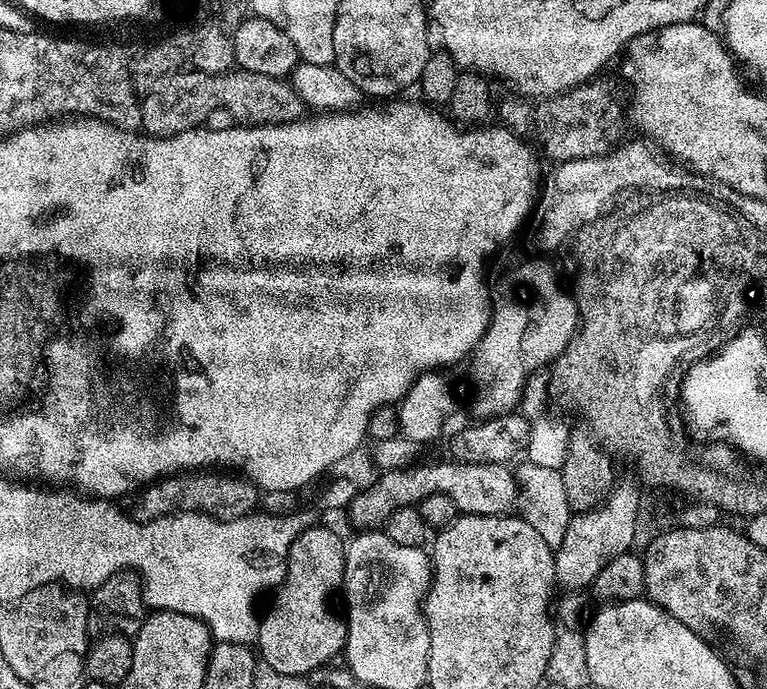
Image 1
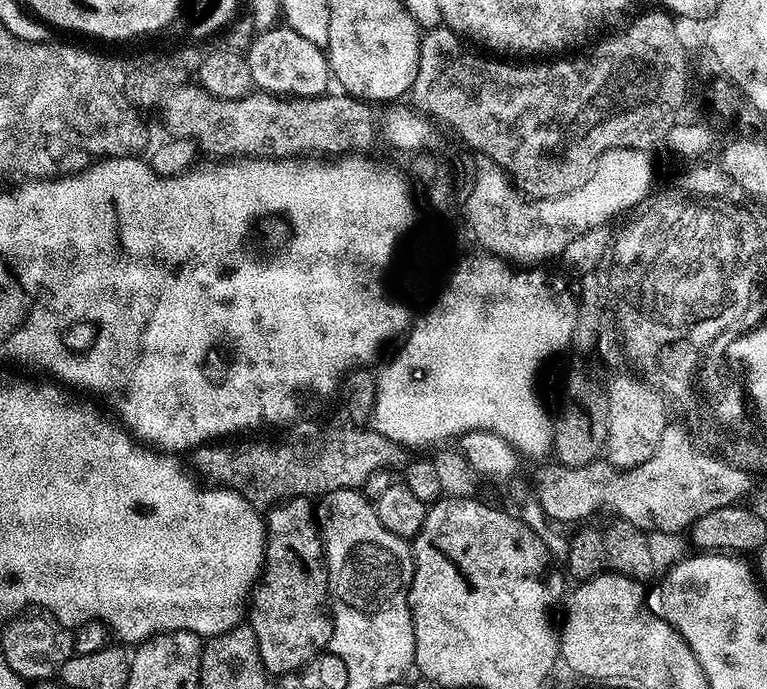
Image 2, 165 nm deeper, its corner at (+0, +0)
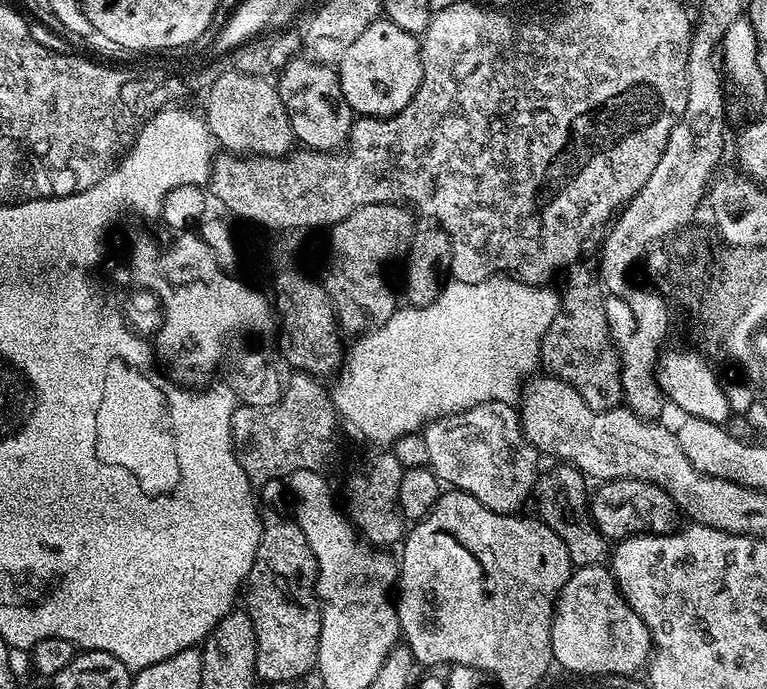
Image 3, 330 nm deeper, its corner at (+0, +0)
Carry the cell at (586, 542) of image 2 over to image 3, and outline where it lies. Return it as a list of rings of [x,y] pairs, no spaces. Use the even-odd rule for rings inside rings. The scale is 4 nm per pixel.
[[[563,462],[553,463],[553,468],[546,467],[537,475],[534,502],[539,519],[543,520],[558,538],[566,545],[566,554],[570,554],[570,562],[576,568],[585,568],[591,564],[601,563],[609,555],[609,541],[596,529],[590,515],[590,488],[587,488],[583,472]]]

